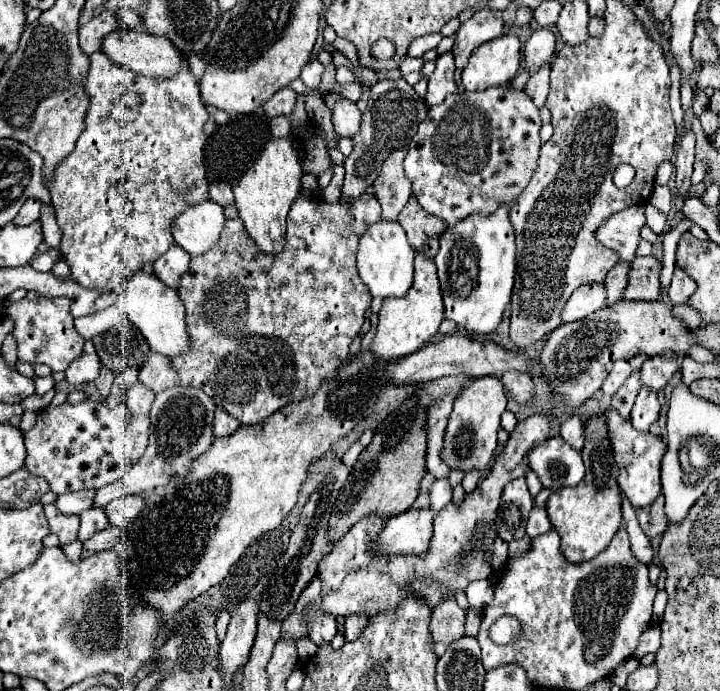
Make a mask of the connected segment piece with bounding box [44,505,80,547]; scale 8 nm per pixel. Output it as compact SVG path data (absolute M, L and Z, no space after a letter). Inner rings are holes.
M54 505L44 507L50 531L58 535L60 547L72 543L78 539L78 527L80 527L80 517L78 515L62 515L54 509Z

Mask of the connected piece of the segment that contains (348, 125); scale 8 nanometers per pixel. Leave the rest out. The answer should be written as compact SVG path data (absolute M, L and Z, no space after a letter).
M338 99L332 107L332 123L338 137L352 137L360 127L360 109L350 99Z

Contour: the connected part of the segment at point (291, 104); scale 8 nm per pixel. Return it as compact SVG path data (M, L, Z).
M290 87L280 89L274 93L270 101L264 103L264 111L268 117L278 117L278 115L290 115L296 107L296 93Z

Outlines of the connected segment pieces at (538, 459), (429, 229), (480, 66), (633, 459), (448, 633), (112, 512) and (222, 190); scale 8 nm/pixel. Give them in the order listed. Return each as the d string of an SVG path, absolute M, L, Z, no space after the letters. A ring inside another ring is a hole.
M562 437L546 439L540 447L530 451L528 461L542 485L552 491L574 487L584 479L582 453L564 443Z
M414 197L402 209L402 213L398 217L398 223L404 227L404 231L408 235L408 241L416 251L424 249L432 237L440 239L444 235L444 231L448 229L448 225L444 225L444 221L440 221L438 217L422 213L422 209L416 205Z
M502 35L480 45L472 51L468 65L462 69L462 87L464 91L482 91L492 85L508 85L520 67L520 41L514 35Z
M606 409L604 417L606 417L606 425L608 425L608 435L610 435L610 443L612 443L614 461L618 465L618 485L620 485L620 489L624 491L624 495L630 499L630 503L636 509L652 505L654 499L662 493L660 461L666 453L666 443L652 433L640 433L640 431L632 429L630 421L624 421L614 409Z
M448 599L440 603L432 611L432 639L434 643L454 643L464 635L464 611L458 607L454 599Z
M124 495L116 501L110 501L106 505L106 515L112 525L126 527L142 509L142 497L140 495Z
M224 181L210 183L210 199L216 201L218 205L232 205L234 203L232 187L228 183L224 183Z

